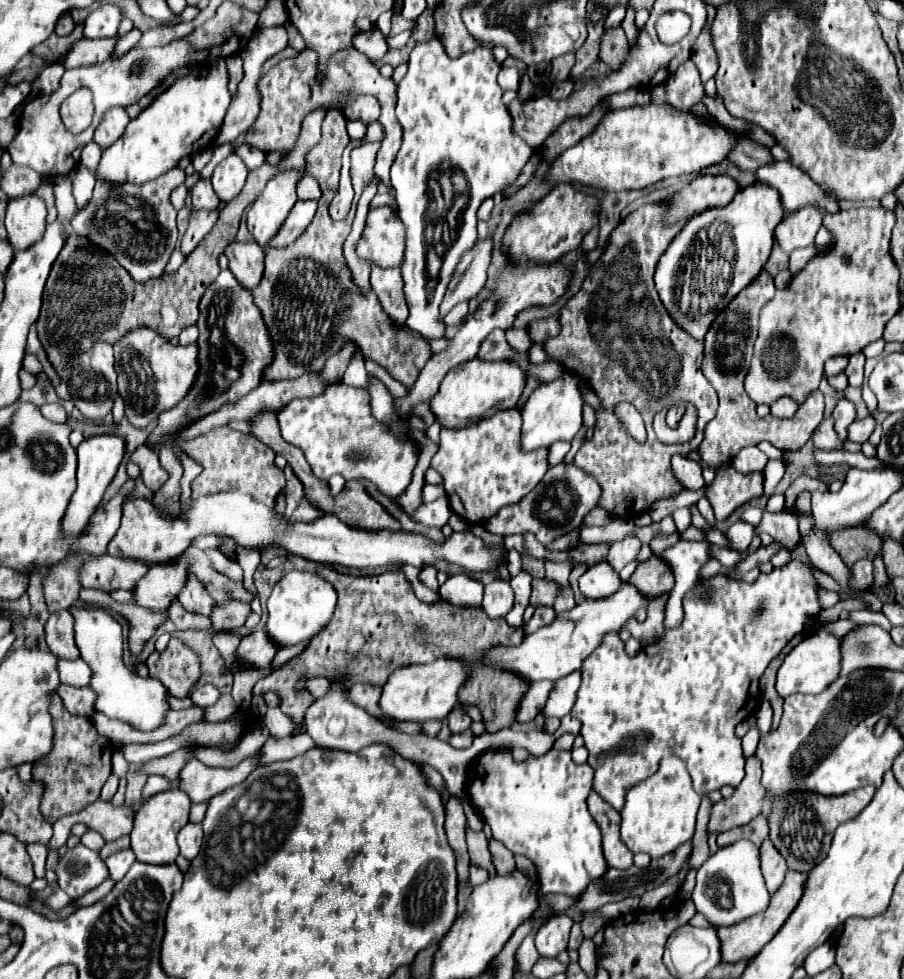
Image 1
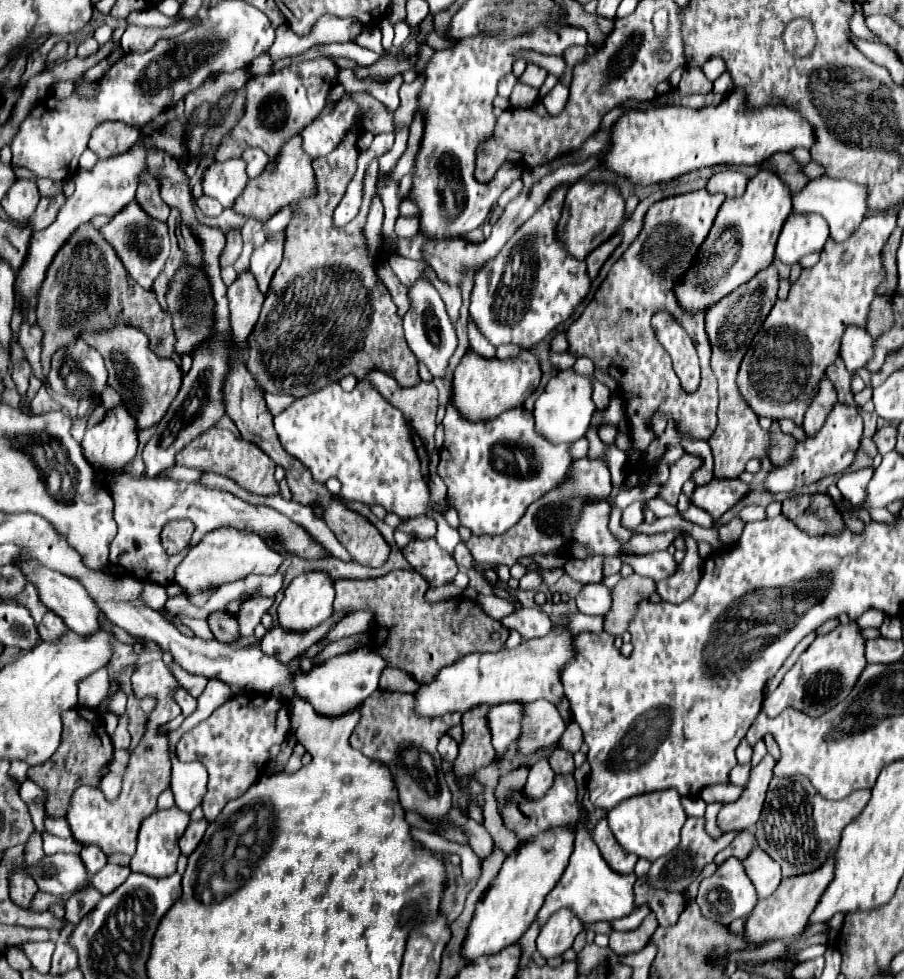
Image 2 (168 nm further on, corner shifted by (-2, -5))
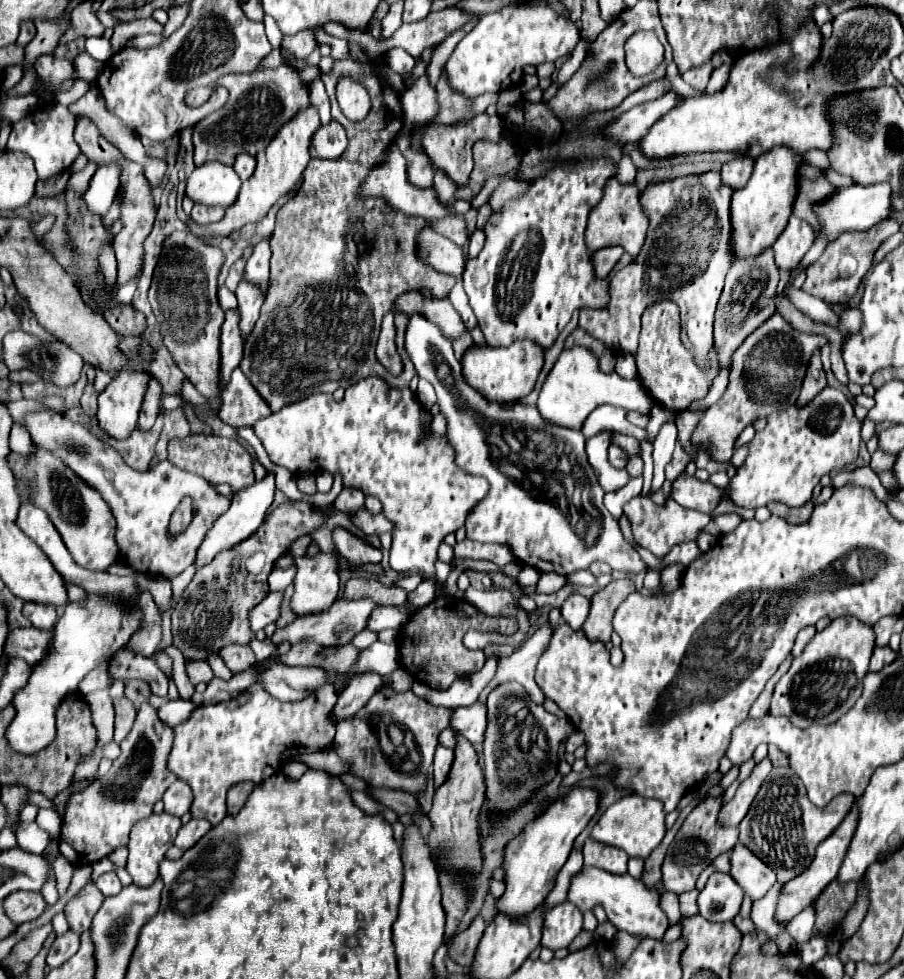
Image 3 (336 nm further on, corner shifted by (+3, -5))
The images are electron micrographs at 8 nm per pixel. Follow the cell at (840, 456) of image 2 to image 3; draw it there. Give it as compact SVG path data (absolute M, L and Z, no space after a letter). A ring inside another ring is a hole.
M825 388L805 408L791 406L769 414L765 430L759 430L749 442L749 456L729 482L731 500L743 508L767 506L773 500L801 506L811 498L823 474L839 472L857 460L859 432L861 422L853 414L853 406L837 388Z

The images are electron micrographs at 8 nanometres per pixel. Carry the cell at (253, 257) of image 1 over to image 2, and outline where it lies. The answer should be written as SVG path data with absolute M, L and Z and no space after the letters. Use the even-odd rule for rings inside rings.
M242 272L236 282L228 288L228 308L230 308L230 326L234 342L240 350L248 346L248 336L258 320L264 296L258 290L258 284L250 272Z

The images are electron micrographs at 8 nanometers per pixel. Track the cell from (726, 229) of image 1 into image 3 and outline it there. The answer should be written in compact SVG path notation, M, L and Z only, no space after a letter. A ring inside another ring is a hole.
M769 150L755 160L753 174L741 190L731 196L731 252L733 258L759 256L763 250L771 248L777 236L785 230L791 216L793 200L797 194L797 166L801 164L799 154L789 154L789 150Z

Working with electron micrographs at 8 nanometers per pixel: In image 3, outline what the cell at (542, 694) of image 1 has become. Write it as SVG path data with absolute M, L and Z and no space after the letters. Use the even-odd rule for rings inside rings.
M475 702L471 706L461 706L453 714L451 728L469 738L477 750L483 750L485 730L487 730L487 706L483 702Z

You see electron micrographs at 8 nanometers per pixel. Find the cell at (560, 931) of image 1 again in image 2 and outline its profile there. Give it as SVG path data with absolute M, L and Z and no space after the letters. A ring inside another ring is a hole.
M558 910L556 914L550 916L550 920L540 930L540 936L536 940L538 952L544 958L560 956L572 946L574 938L582 930L584 930L582 920L578 920L572 910Z

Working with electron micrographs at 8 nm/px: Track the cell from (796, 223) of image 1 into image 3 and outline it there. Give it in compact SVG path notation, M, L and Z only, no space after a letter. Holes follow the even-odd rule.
M791 216L787 228L779 234L777 242L773 244L777 266L783 270L797 268L807 250L813 246L813 240L815 240L813 226L797 216Z

